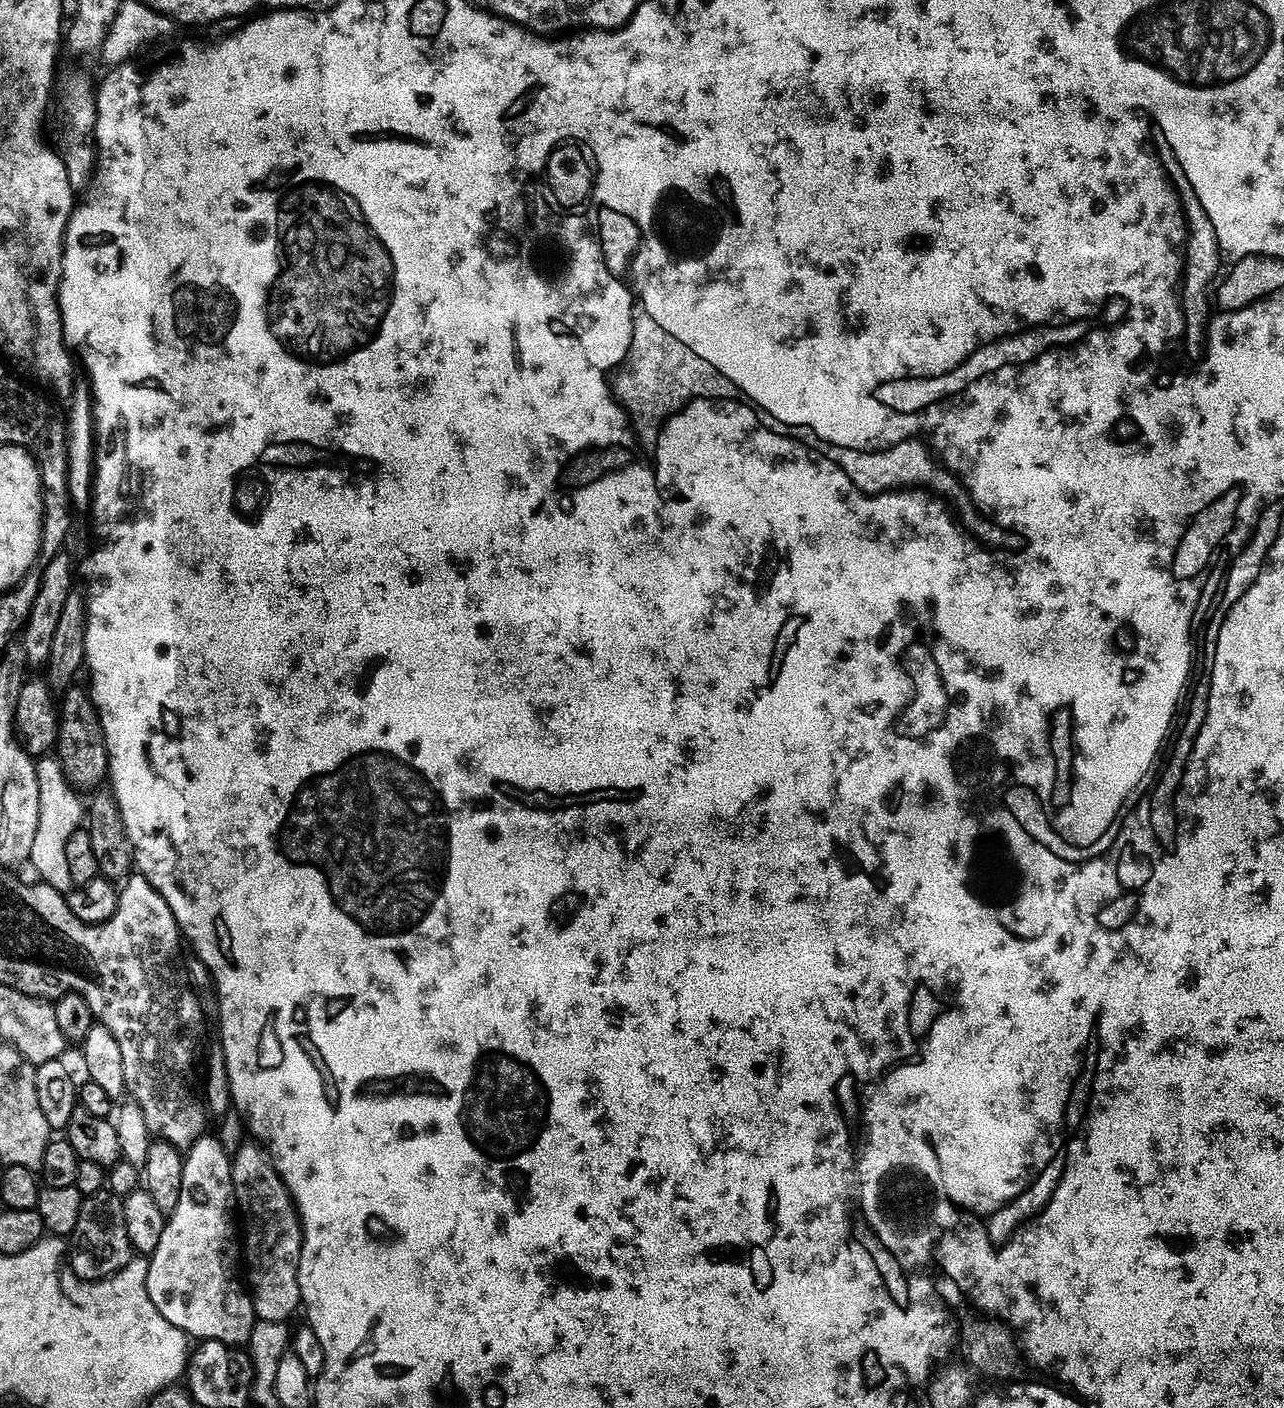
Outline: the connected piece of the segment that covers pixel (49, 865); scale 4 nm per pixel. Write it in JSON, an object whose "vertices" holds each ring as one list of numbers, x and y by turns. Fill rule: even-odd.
{"vertices":[[52,756,39,757,36,760,36,778,38,782,38,831,34,833,34,846,30,846,28,864,37,872,39,879,54,890,69,893,73,889,70,882,70,870,66,863,66,841,81,827,86,816,82,796,62,774,62,768]]}

